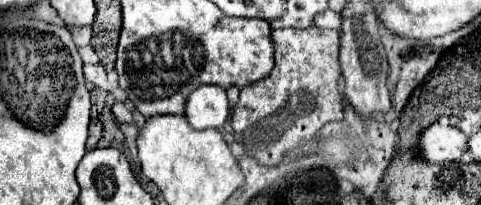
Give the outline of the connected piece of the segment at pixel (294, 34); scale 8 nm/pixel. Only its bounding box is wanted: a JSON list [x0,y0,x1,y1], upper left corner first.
[232,29,342,165]

